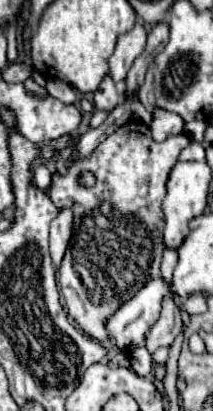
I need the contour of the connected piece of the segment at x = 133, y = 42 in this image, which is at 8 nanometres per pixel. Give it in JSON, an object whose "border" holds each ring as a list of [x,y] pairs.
{"border":[[[136,23],[132,31],[118,37],[116,51],[110,57],[110,77],[114,79],[114,83],[126,79],[128,69],[132,67],[134,59],[144,51],[144,45],[146,45],[146,31],[140,23]]]}

